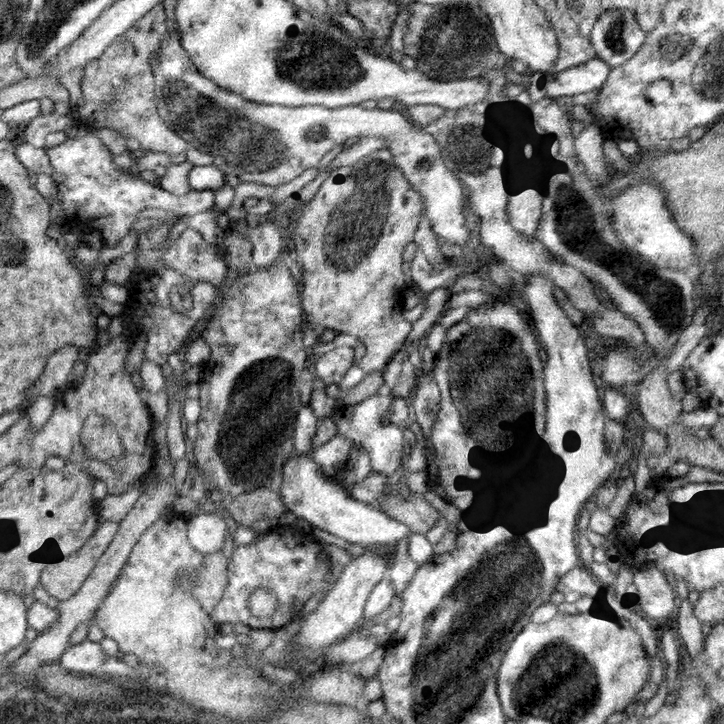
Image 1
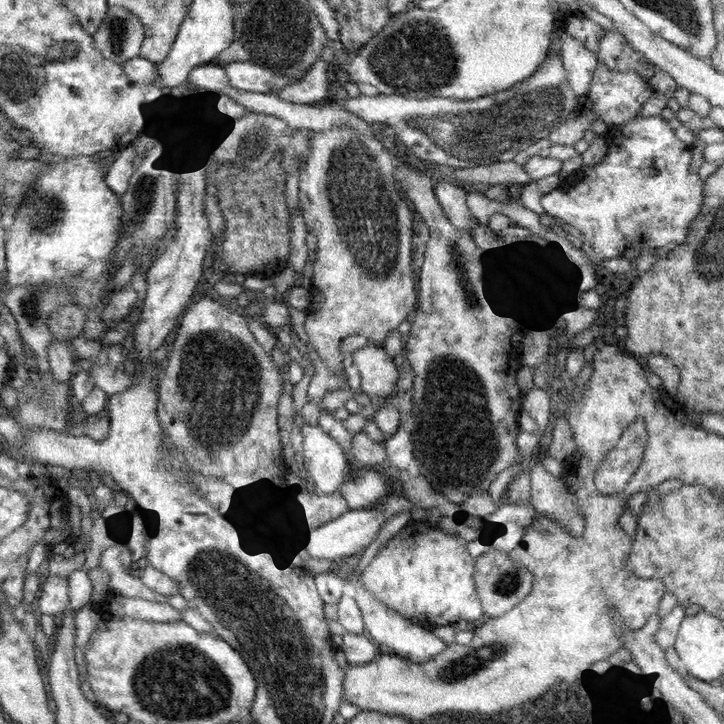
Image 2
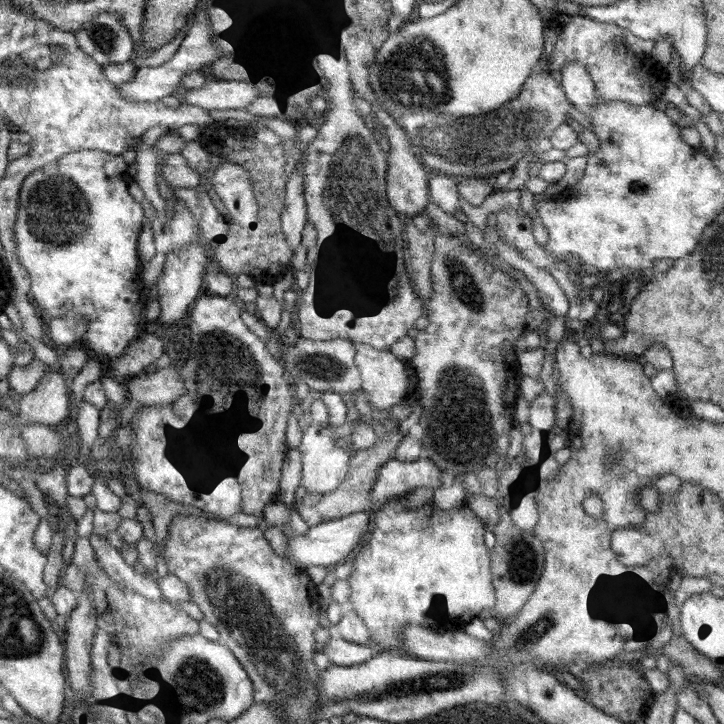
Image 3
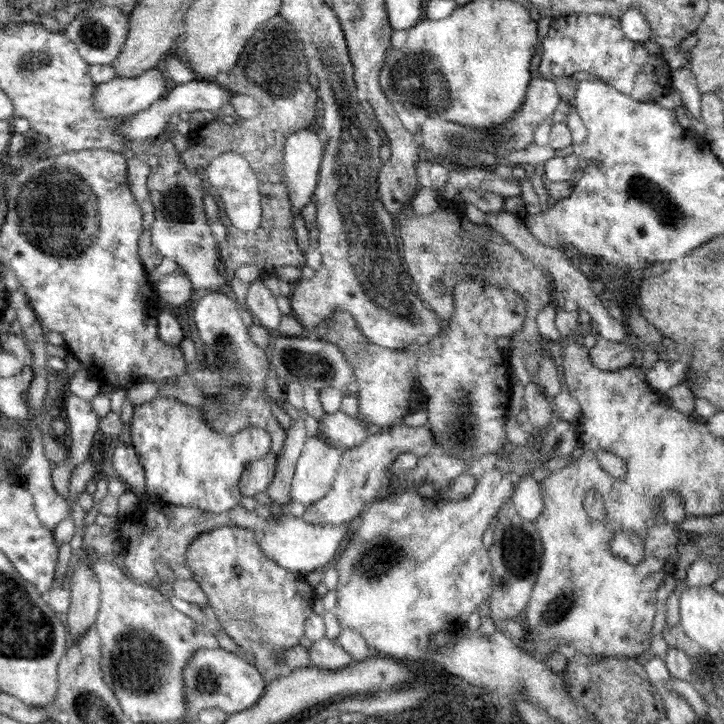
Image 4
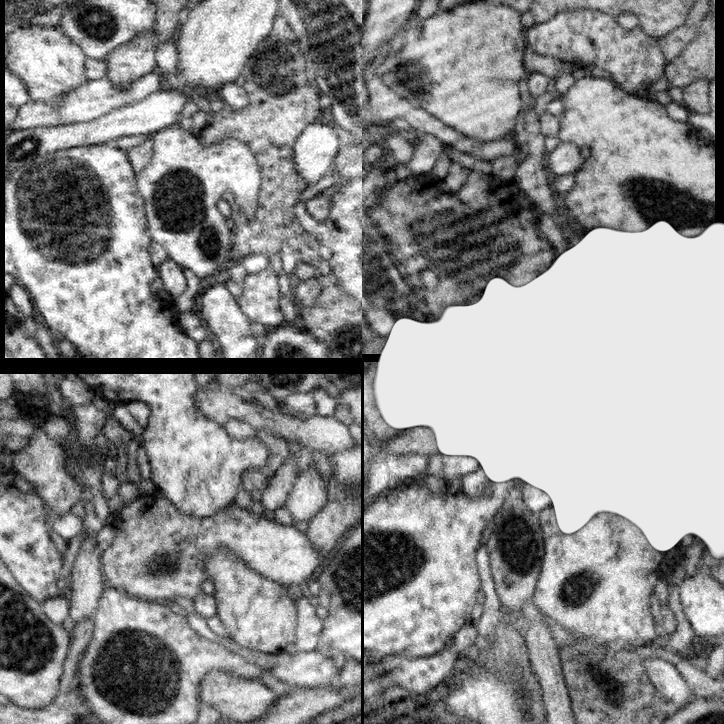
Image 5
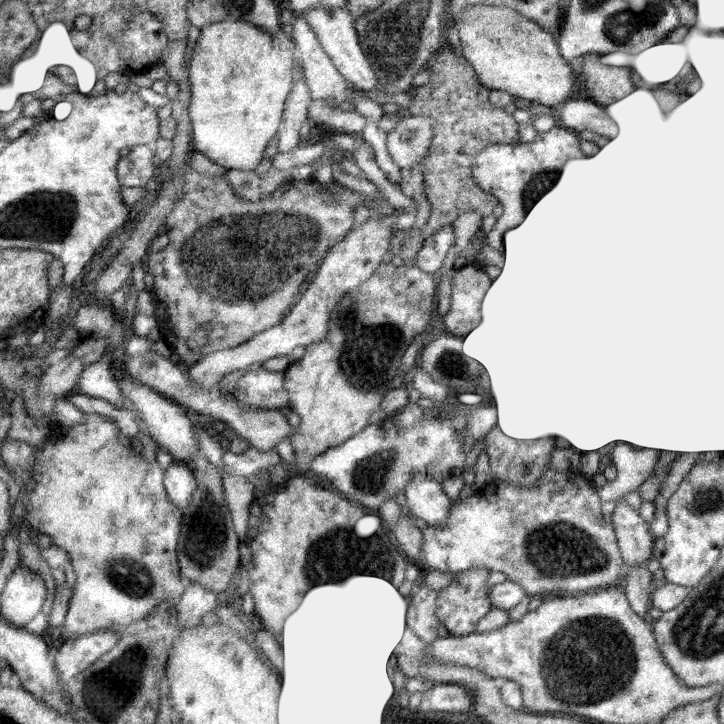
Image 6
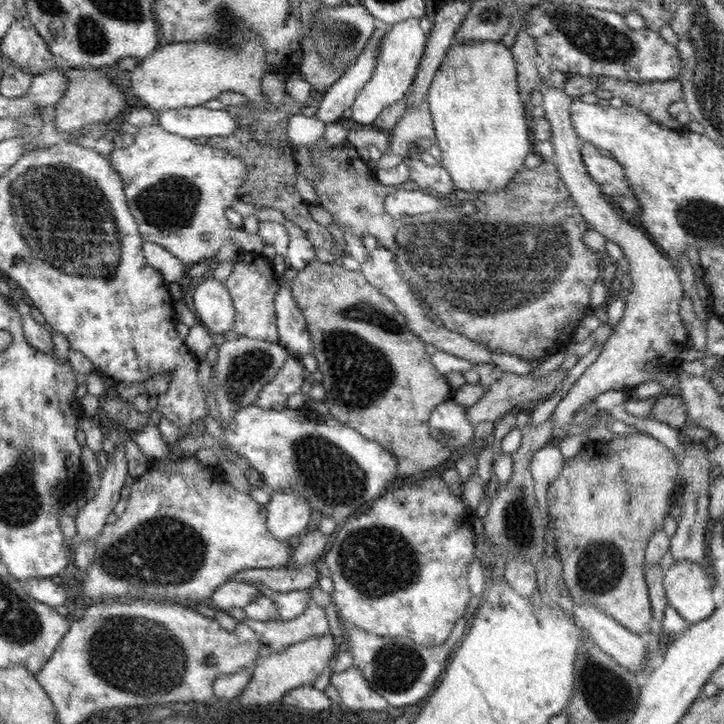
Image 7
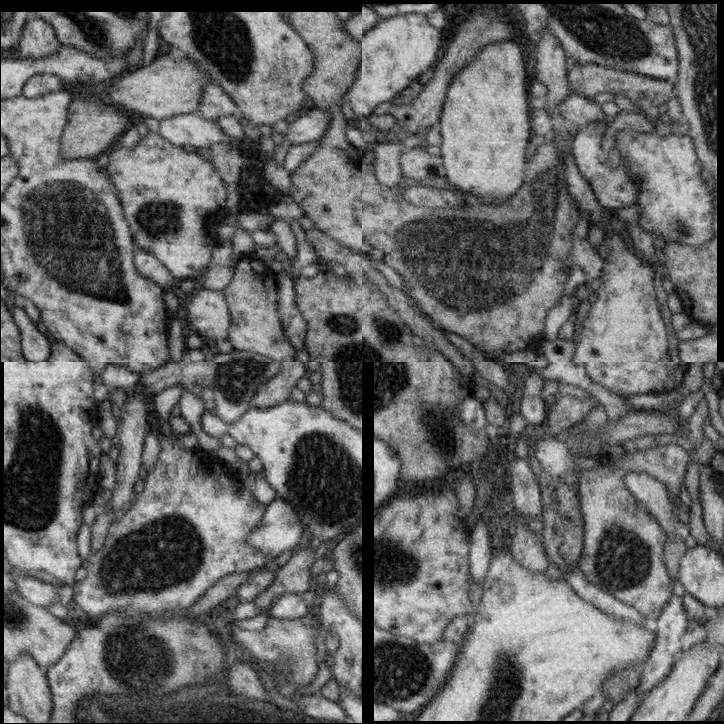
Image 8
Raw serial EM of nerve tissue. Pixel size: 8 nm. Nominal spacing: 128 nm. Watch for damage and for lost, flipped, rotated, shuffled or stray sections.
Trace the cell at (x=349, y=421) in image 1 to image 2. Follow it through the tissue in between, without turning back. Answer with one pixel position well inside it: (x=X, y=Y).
(x=324, y=460)

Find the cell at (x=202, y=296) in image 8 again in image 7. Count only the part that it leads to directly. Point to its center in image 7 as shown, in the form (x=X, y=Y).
(x=212, y=307)

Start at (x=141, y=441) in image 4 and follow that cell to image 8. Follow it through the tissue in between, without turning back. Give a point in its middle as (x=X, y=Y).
(x=61, y=238)

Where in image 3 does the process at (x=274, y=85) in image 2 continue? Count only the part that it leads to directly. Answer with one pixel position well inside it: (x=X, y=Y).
(x=218, y=95)

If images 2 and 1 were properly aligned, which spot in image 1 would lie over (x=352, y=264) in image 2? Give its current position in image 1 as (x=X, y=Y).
(x=364, y=271)

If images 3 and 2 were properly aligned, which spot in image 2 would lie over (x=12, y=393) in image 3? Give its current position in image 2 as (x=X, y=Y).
(x=8, y=397)

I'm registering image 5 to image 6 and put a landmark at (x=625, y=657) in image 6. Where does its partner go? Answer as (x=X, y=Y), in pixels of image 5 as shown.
(x=97, y=668)

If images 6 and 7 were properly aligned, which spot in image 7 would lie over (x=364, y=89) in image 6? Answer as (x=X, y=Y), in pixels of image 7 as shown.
(x=359, y=95)

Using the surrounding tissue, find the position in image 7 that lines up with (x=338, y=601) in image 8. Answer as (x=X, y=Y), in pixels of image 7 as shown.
(x=343, y=599)

